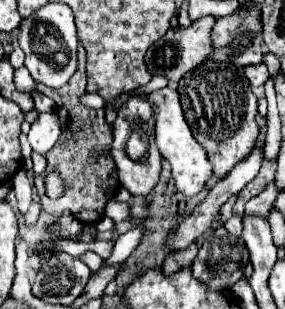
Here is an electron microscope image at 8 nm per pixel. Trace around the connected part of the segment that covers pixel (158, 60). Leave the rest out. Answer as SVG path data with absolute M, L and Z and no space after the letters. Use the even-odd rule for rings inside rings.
M202 17L198 21L192 21L190 27L182 29L170 29L164 39L158 39L150 49L148 55L144 55L144 61L148 63L150 75L162 75L170 83L178 83L188 71L196 69L210 53L212 53L212 43L210 43L210 29L214 25L214 17Z

